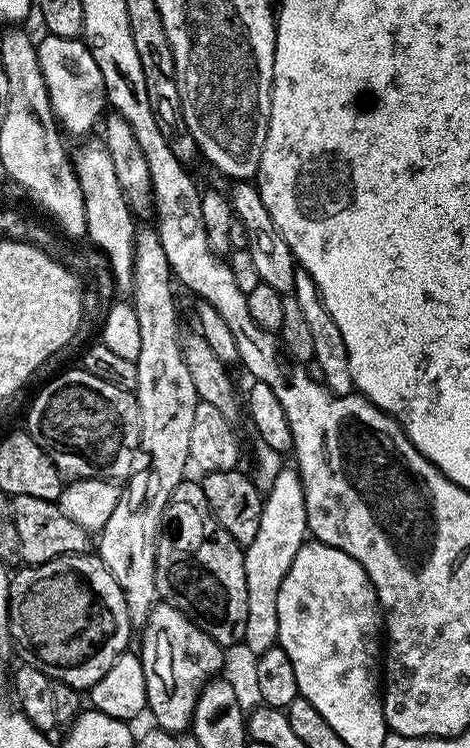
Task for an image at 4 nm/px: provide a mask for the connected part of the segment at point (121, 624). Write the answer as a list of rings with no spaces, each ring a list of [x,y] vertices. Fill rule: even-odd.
[[[81,554],[78,556],[59,556],[45,564],[33,564],[31,566],[21,567],[21,572],[11,577],[8,581],[8,633],[12,635],[12,643],[18,649],[25,652],[27,659],[36,667],[44,671],[47,676],[51,676],[53,681],[68,683],[71,687],[79,690],[90,690],[114,666],[116,659],[124,652],[129,651],[130,644],[128,639],[132,636],[132,616],[128,613],[129,597],[125,596],[124,591],[120,589],[120,584],[114,578],[114,574],[107,566],[100,561],[99,555]]]

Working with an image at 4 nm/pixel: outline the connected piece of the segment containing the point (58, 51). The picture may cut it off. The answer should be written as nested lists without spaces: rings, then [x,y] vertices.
[[[56,42],[52,53],[46,56],[44,75],[51,81],[48,93],[52,96],[59,127],[65,133],[73,132],[74,135],[80,136],[83,132],[90,131],[95,124],[97,127],[105,111],[103,108],[106,108],[102,99],[102,70],[98,70],[98,62],[94,62],[90,50],[85,48],[83,43]]]

